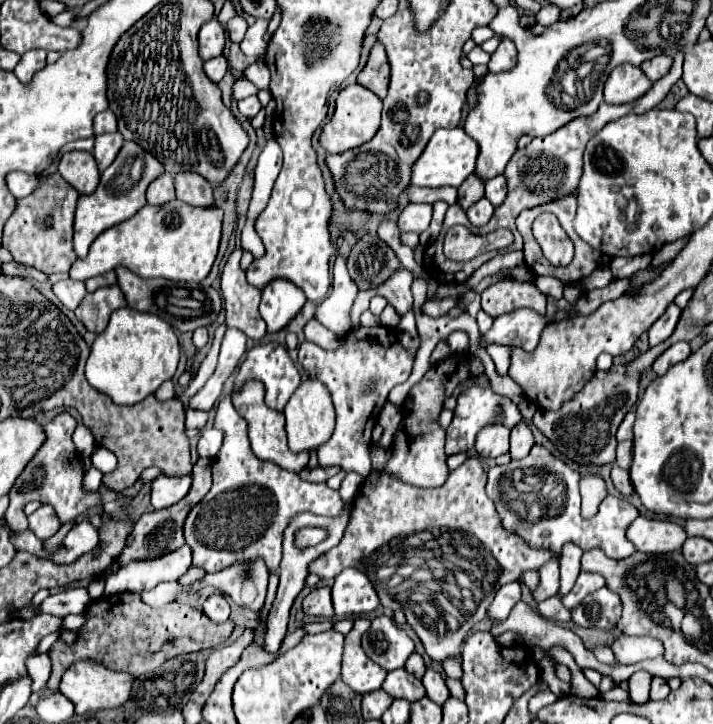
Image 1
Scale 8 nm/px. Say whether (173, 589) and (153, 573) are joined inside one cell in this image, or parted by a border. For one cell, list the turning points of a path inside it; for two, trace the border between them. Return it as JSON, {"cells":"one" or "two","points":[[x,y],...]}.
{"cells":"two","points":[[140,592],[154,589],[159,583],[179,582]]}

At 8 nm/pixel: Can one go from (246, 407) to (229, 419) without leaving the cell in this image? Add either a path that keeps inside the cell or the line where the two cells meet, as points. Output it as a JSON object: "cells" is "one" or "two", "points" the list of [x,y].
{"cells":"two","points":[[232,395],[232,402],[237,413],[247,420],[248,436],[253,453],[259,459],[279,464],[279,467],[293,472]]}

